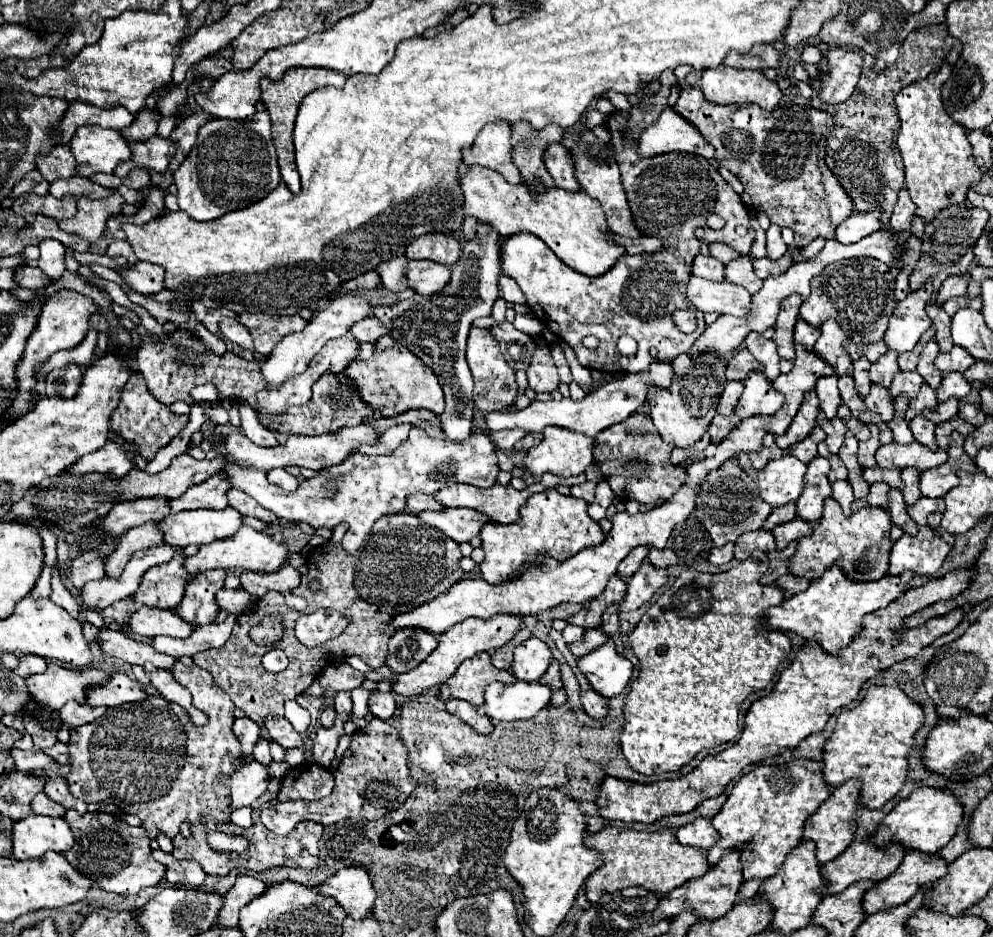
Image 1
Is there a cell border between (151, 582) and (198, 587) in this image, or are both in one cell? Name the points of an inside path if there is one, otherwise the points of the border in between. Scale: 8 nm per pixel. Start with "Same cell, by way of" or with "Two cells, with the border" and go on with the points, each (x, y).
Two cells, with the border (174, 610), (181, 605), (181, 602), (183, 601), (183, 596), (185, 595), (187, 584), (191, 582), (193, 576)

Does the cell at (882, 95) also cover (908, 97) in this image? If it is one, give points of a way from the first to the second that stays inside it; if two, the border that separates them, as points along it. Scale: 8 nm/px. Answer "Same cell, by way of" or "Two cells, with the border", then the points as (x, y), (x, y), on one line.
Two cells, with the border (897, 136), (900, 128), (900, 118), (894, 97), (904, 87), (923, 80), (923, 78), (926, 78), (933, 72), (937, 72), (937, 70)

